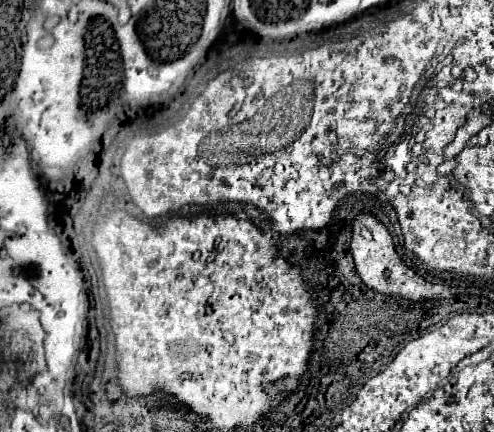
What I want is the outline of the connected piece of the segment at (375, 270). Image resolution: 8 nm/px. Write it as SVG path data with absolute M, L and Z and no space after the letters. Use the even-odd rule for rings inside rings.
M359 214L353 222L351 254L353 254L355 268L361 276L361 280L375 292L381 292L381 294L387 294L387 296L401 296L401 298L411 300L411 302L437 299L439 292L441 292L439 286L433 286L431 282L423 280L409 266L403 264L403 260L395 252L395 246L393 246L393 240L391 240L387 228L377 218L373 218L369 214ZM363 227L371 233L369 239L363 237Z

